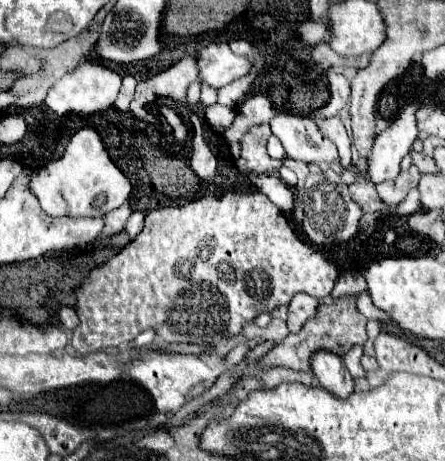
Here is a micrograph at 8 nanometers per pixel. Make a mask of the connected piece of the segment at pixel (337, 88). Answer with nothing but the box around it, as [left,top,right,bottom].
[314,68,350,119]

